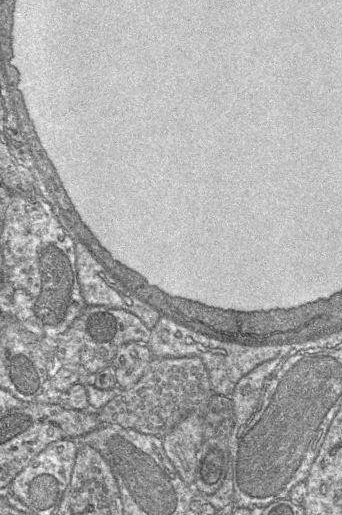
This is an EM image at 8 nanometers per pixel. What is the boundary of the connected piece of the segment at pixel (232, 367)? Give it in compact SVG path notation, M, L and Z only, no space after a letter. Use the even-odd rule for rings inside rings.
M160 317L150 330L148 347L154 358L198 357L202 360L215 395L230 397L241 378L252 372L261 364L275 359L280 354L279 345L247 346L220 342L197 334L174 321Z

